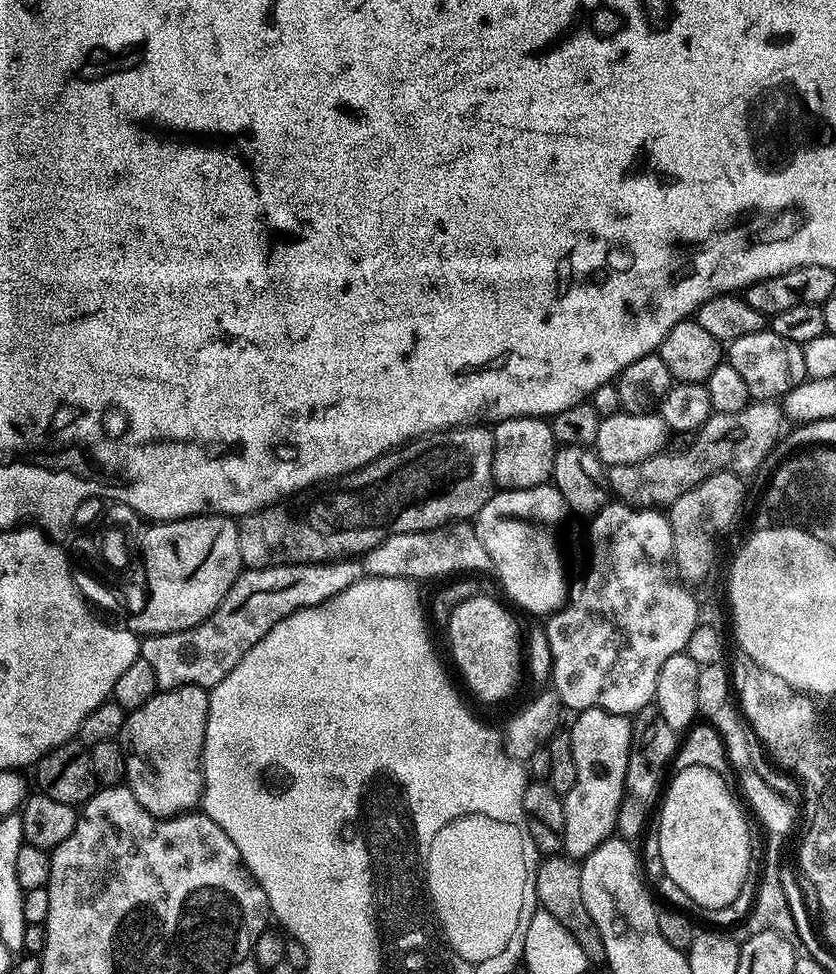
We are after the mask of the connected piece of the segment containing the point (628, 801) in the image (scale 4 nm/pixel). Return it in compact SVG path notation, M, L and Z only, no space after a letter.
M655 703L647 704L641 712L635 713L632 720L630 754L626 762L624 797L622 806L618 810L618 822L616 823L616 832L621 837L633 838L632 836L636 835L639 837L649 827L649 825L647 826L648 819L651 816L653 819L662 800L662 789L666 784L664 771L669 771L670 765L676 757L677 749L678 733L656 709Z

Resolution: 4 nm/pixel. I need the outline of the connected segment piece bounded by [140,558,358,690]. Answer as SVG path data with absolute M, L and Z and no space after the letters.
M345 558L327 564L283 564L273 568L250 568L241 571L240 577L230 586L226 598L198 626L187 628L181 632L171 632L161 636L146 636L140 641L140 659L150 662L151 669L154 670L157 689L180 688L184 684L196 684L200 688L211 689L238 662L242 662L245 654L282 618L294 614L300 608L317 608L319 604L324 604L328 600L342 594L349 587L356 584L358 575L356 575L357 561L352 558Z

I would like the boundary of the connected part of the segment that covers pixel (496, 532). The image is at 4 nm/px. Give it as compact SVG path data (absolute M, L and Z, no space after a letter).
M539 484L533 488L505 488L493 491L490 502L478 510L474 518L474 527L478 542L482 542L486 554L490 554L491 571L496 572L504 592L520 608L528 612L551 614L563 606L568 599L570 576L564 573L564 560L560 557L560 527L564 519L569 519L568 503L558 494L551 484Z

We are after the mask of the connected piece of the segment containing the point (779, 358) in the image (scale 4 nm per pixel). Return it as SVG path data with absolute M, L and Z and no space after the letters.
M770 330L745 334L742 338L731 341L726 348L726 362L738 370L742 382L746 382L746 390L753 401L770 400L779 401L790 390L794 390L798 385L804 383L806 379L806 361L802 359L804 353L801 345L790 342L790 338L781 338Z

